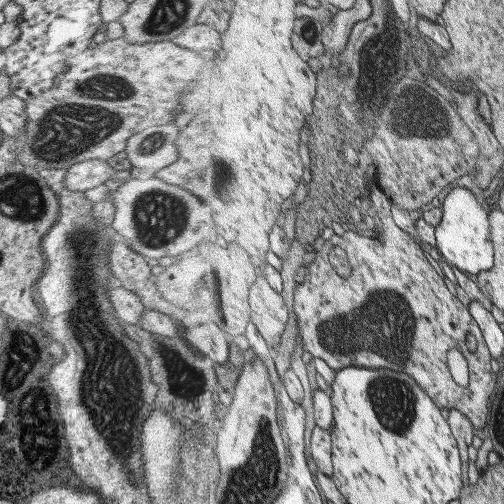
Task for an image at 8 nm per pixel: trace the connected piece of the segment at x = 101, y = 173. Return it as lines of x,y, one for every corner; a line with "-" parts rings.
89,159
69,166
65,172
65,189
74,190
79,193
96,186
103,185
105,180
109,179
115,170
111,165
99,159

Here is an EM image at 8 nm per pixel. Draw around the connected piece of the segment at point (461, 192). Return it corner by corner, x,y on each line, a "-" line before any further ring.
455,187
441,203
444,215
436,226
436,248
451,267
478,275
496,265
495,246
492,241
491,211
481,206
482,199
465,187

